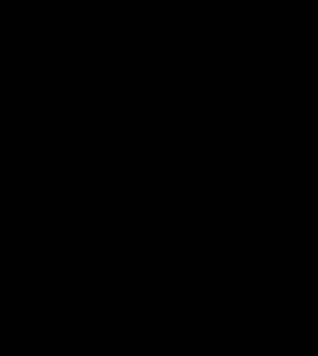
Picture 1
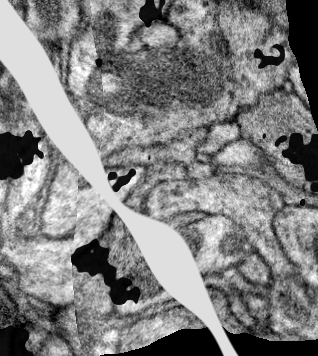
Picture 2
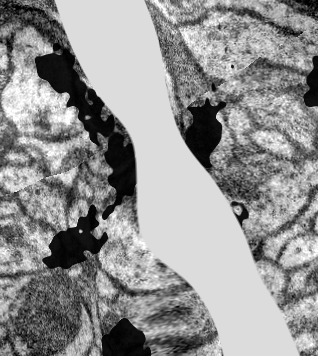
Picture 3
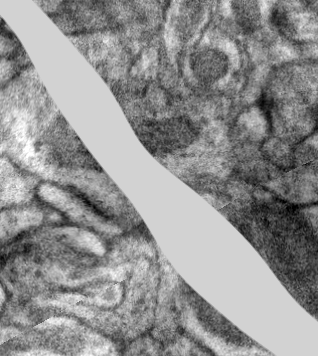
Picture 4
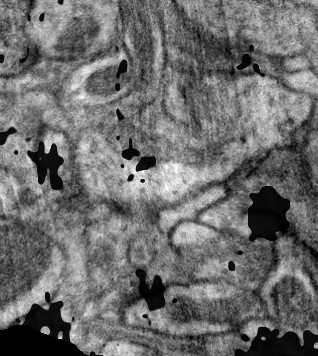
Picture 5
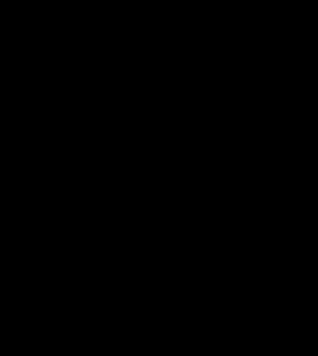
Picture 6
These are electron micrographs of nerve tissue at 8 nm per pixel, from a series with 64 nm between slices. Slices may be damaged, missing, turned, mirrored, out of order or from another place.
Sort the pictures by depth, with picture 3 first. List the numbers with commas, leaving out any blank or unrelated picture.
3, 5, 4, 2

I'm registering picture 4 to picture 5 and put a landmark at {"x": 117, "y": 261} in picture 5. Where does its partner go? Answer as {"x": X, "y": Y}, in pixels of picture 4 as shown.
{"x": 132, "y": 304}

